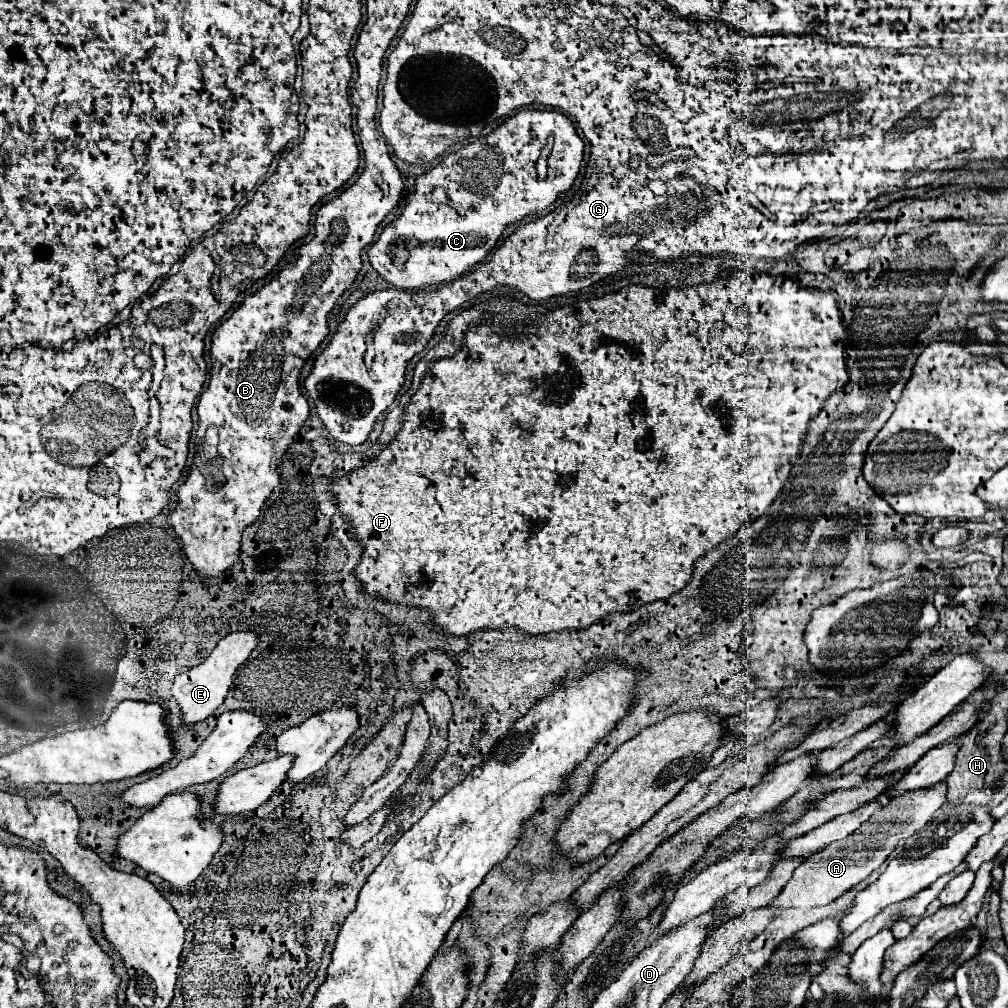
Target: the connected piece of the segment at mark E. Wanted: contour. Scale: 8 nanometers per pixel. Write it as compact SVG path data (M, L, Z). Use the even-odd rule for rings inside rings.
M255 630L231 632L215 646L215 650L209 654L209 658L203 664L195 666L189 672L183 672L175 678L171 692L177 700L177 704L181 706L183 722L189 722L189 724L201 722L217 712L217 708L223 704L223 700L233 684L233 674L237 672L239 664L243 664L249 658L249 654L253 652L253 648L257 644L259 644L259 632L255 632Z

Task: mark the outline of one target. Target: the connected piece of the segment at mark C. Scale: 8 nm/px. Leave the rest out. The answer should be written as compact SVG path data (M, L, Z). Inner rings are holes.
M519 110L511 118L507 118L495 132L477 138L475 142L467 144L455 154L449 154L441 164L437 164L427 174L417 178L417 188L409 196L403 214L389 226L389 230L383 230L379 240L371 246L369 262L389 284L401 290L423 290L447 284L455 280L459 274L463 274L467 268L483 262L485 256L495 248L497 240L501 238L503 230L509 224L515 224L525 216L545 210L561 194L565 194L573 186L579 174L581 160L583 160L583 140L577 136L567 116L555 110L545 110L545 112ZM549 136L555 138L553 148L547 156L549 170L547 176L539 180L535 164ZM435 188L445 190L445 198L439 200L439 204L433 198Z

